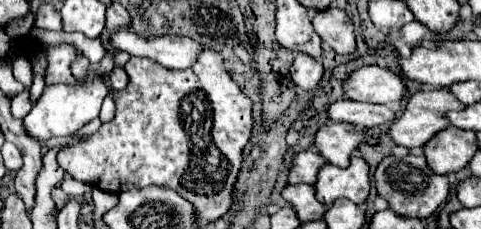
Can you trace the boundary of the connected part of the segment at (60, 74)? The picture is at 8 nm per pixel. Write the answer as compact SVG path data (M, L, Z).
M58 44L58 46L44 46L44 52L46 52L46 74L44 74L46 86L54 84L72 86L76 78L72 76L70 68L80 54L78 48L70 48L70 44Z

